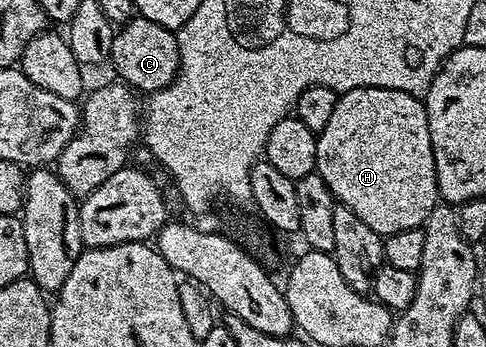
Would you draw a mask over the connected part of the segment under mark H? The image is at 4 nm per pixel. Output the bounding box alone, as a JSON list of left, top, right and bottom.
[315,88,437,236]

